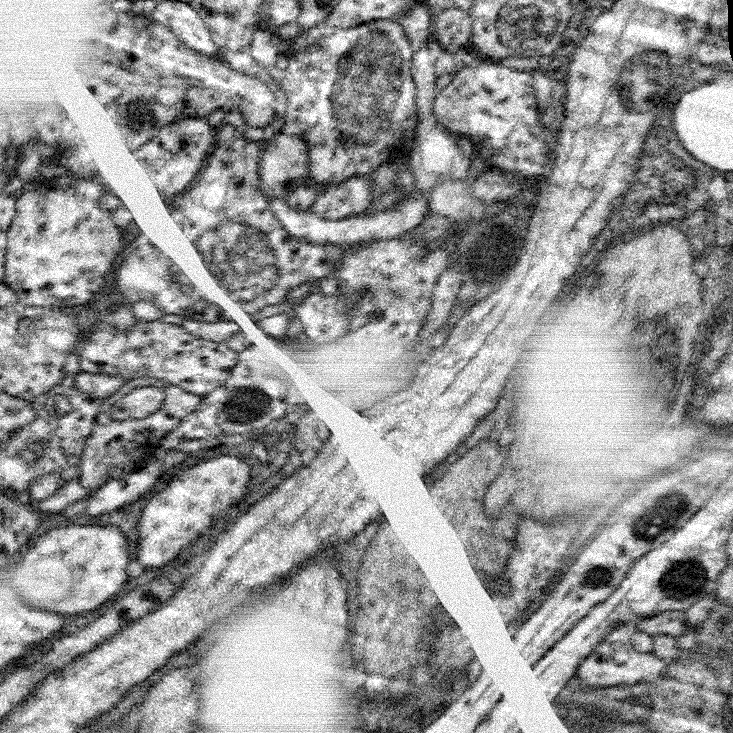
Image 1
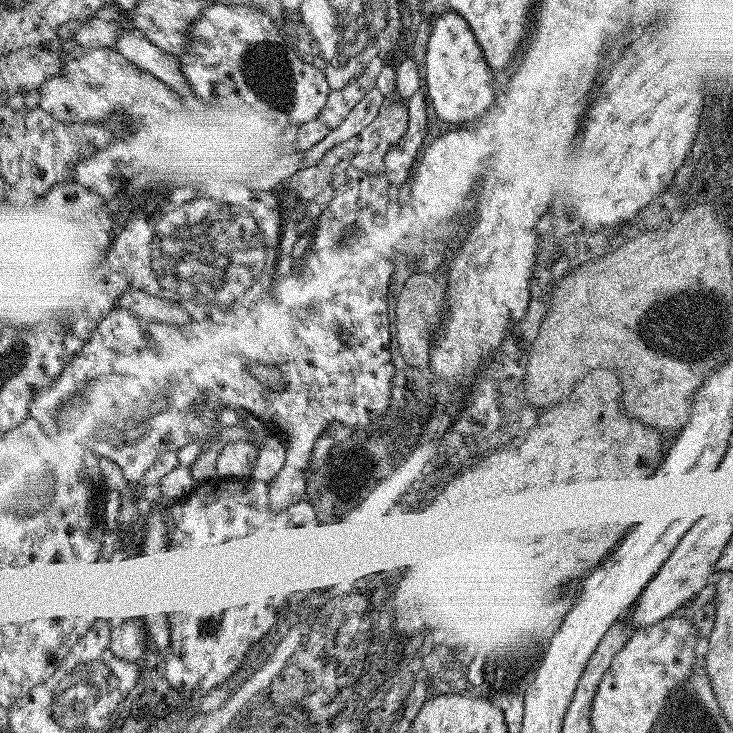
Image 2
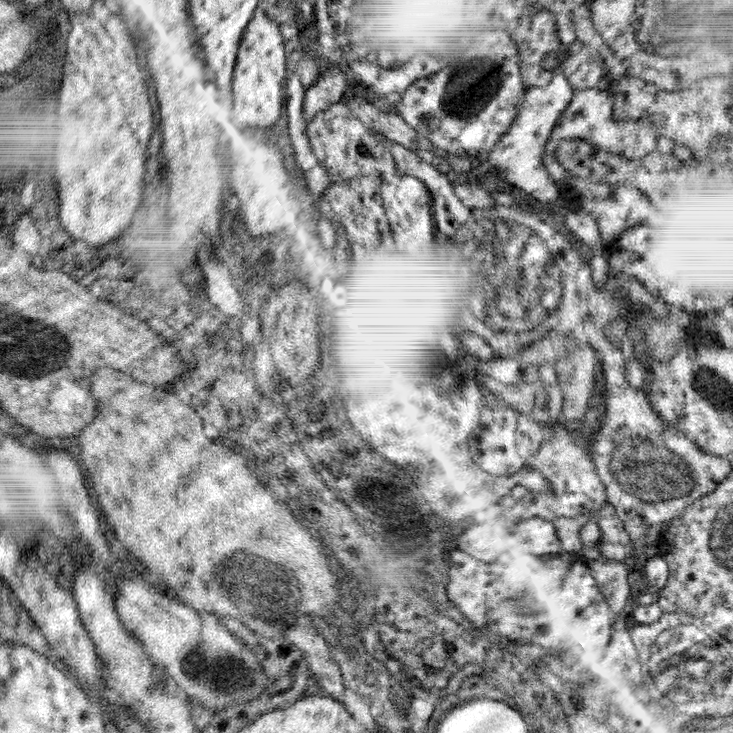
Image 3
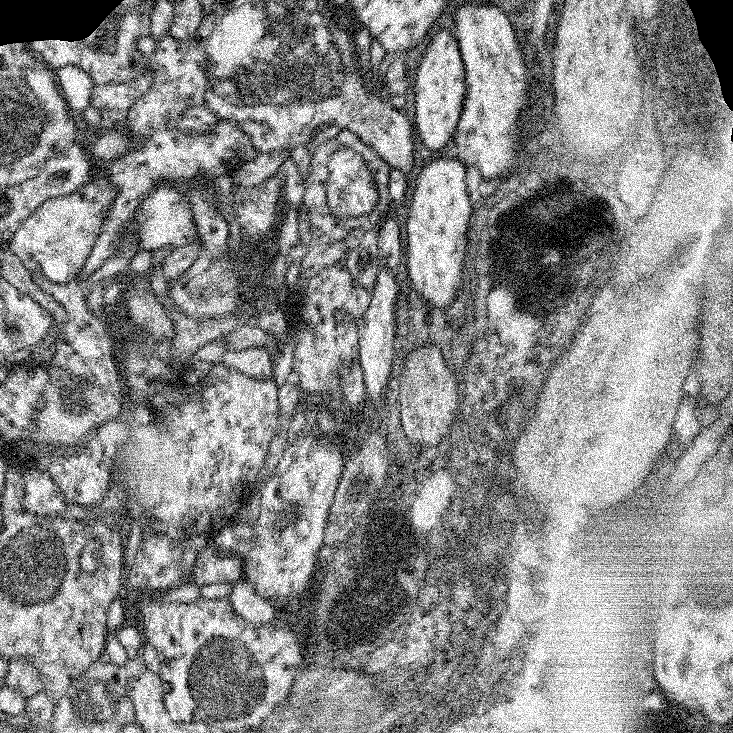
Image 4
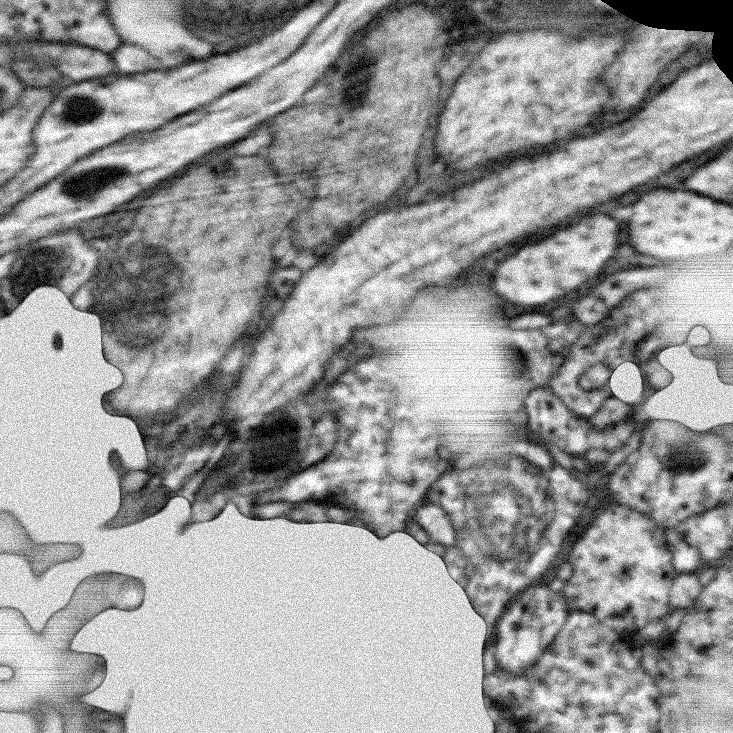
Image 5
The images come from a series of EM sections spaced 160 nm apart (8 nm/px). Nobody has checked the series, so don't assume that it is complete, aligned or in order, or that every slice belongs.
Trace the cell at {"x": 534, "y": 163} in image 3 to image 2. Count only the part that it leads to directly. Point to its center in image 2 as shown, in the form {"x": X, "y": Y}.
{"x": 146, "y": 55}

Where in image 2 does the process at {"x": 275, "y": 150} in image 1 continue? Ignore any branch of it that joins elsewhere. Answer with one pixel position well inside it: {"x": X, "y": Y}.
{"x": 147, "y": 310}

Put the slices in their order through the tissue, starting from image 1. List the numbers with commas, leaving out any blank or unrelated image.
1, 5, 2, 3, 4

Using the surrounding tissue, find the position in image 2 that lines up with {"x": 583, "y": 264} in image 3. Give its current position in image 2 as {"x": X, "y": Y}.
{"x": 130, "y": 238}

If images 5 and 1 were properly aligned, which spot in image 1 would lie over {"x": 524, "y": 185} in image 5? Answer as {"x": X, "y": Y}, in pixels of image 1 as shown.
{"x": 243, "y": 593}

